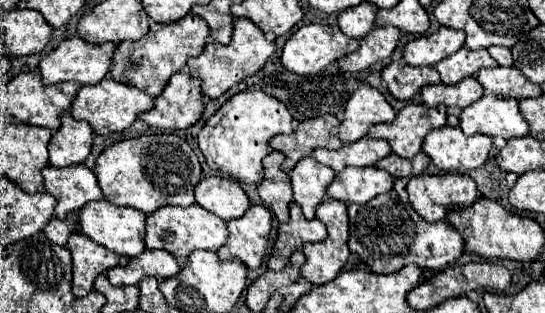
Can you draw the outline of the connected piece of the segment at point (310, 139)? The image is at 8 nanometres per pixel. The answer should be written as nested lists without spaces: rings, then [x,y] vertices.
[[[322,115],[316,119],[306,119],[298,125],[298,129],[290,135],[276,135],[270,139],[272,149],[282,151],[286,155],[286,161],[282,163],[284,171],[290,171],[300,159],[308,157],[316,147],[326,149],[340,149],[342,141],[334,137],[330,131],[332,127],[340,125],[340,121],[334,115]]]

